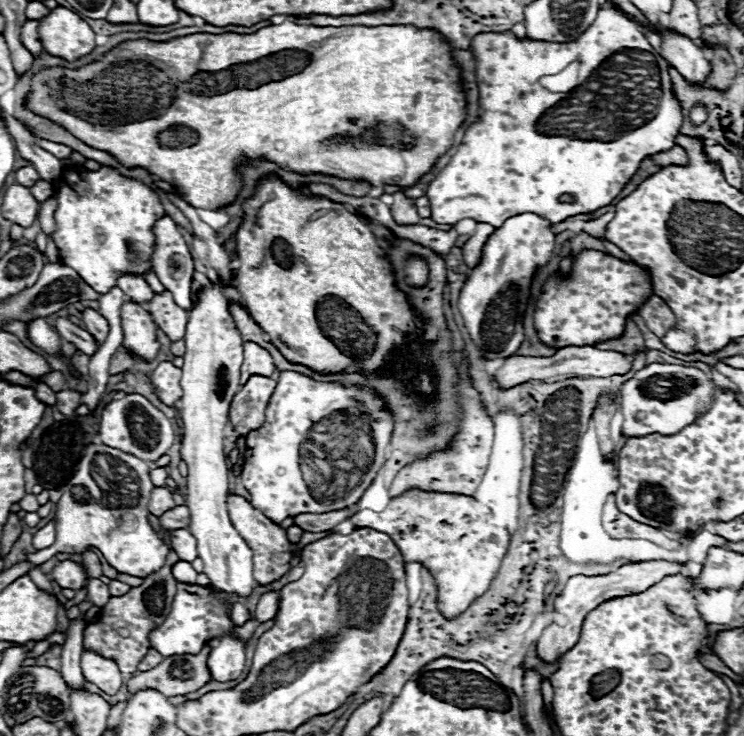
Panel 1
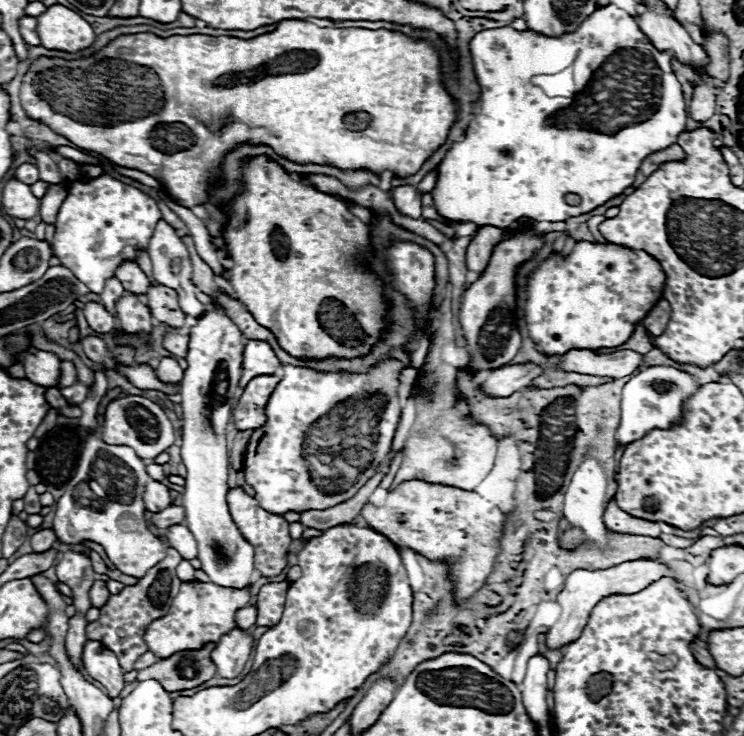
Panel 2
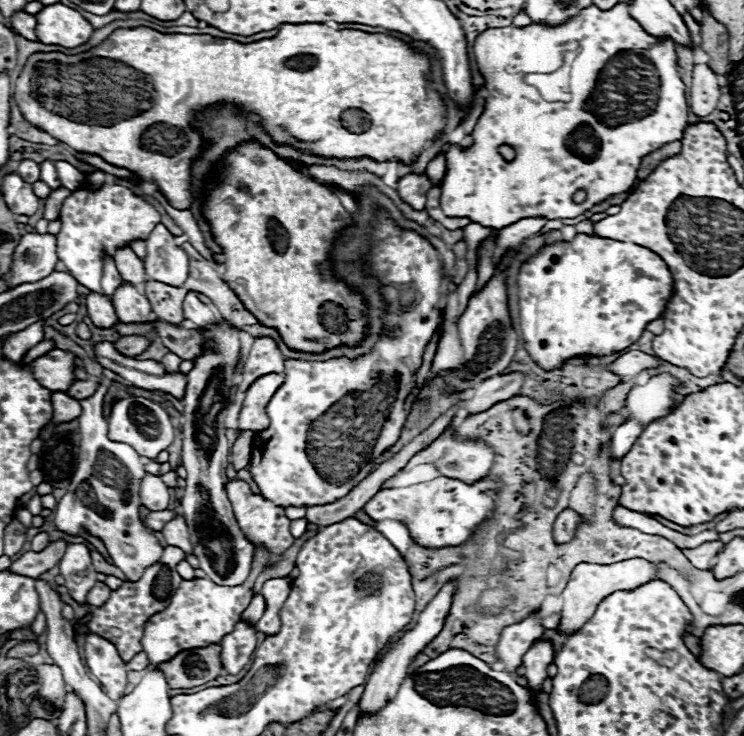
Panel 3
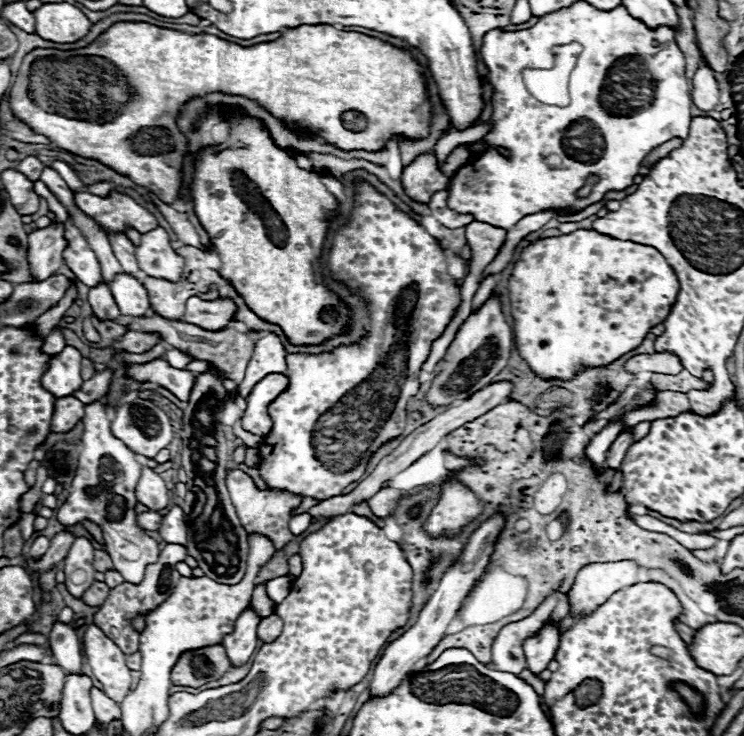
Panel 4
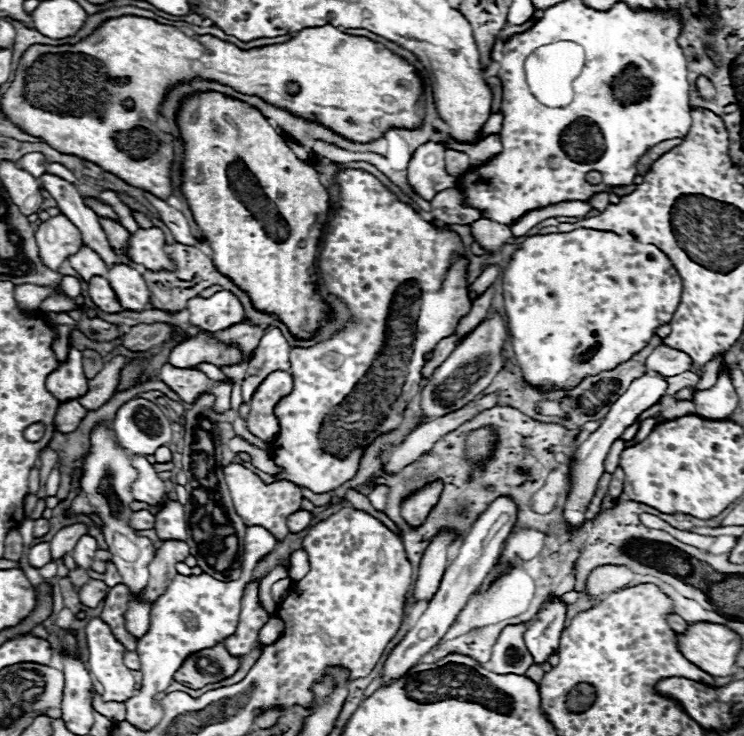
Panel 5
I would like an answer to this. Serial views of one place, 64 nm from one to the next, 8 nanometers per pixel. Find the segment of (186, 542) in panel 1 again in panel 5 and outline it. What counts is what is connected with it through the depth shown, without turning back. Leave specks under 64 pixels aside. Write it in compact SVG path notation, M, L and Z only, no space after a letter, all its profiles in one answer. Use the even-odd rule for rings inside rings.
M172 500L166 502L156 514L154 530L162 540L186 540L186 520L182 504Z

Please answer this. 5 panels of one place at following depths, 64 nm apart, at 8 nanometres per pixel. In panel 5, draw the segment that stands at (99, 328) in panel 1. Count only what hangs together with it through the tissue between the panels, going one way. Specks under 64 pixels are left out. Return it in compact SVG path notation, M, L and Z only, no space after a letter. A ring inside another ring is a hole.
M94 276L92 282L90 282L90 288L88 288L88 294L92 298L92 302L96 304L98 312L104 312L104 314L116 314L122 310L110 282L102 276Z

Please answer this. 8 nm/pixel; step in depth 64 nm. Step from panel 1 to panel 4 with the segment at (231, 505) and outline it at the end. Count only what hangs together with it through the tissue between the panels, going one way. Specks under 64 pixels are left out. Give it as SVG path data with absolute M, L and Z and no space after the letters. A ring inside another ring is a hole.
M232 470L226 476L226 486L230 492L230 500L238 512L238 520L242 520L242 528L246 528L248 534L262 534L266 536L276 550L284 548L292 540L292 532L288 530L290 522L290 510L300 506L302 498L292 496L286 492L270 492L270 490L256 490L252 478L244 474L242 470Z

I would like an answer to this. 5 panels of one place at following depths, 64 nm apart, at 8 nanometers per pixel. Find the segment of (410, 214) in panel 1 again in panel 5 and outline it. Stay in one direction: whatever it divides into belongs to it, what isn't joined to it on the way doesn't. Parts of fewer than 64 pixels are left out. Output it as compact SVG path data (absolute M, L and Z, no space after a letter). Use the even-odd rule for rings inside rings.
M428 142L414 152L408 162L406 178L412 190L424 200L432 200L440 190L456 186L456 178L448 176L444 170L444 148L434 142Z

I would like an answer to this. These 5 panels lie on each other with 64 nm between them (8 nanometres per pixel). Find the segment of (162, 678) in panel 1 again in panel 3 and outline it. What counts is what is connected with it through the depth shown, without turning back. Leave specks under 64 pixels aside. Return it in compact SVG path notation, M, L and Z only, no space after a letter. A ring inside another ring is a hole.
M210 644L206 648L192 648L174 656L158 670L166 676L170 688L194 688L202 686L222 674L220 646Z

